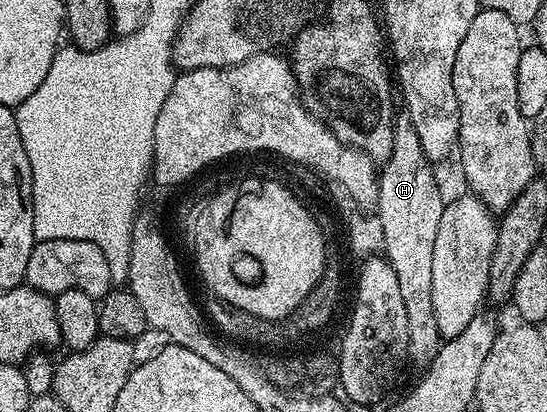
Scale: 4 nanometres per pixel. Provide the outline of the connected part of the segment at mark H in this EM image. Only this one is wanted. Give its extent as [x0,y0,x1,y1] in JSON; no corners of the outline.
[375,112,446,368]

